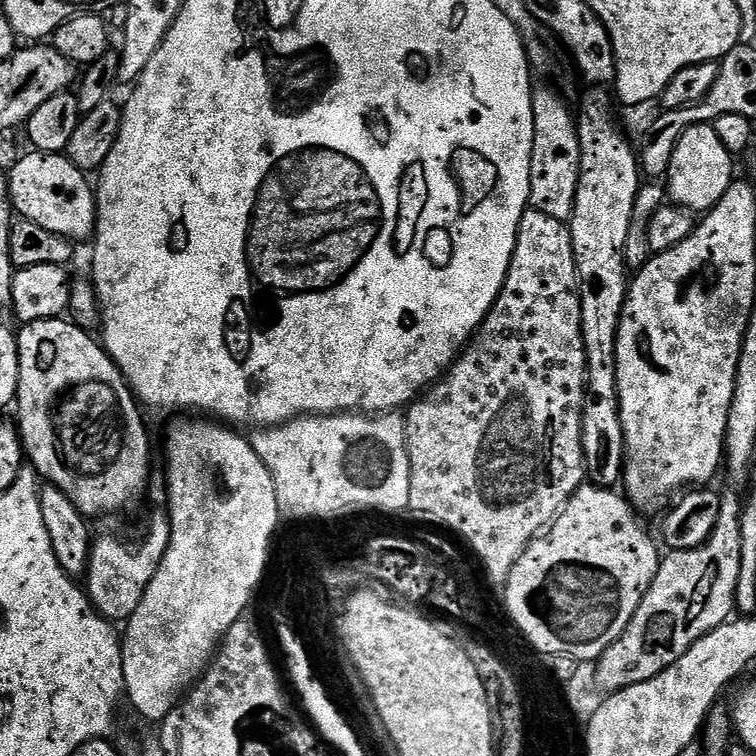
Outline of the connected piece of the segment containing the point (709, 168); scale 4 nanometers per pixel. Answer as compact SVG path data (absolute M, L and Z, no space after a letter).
M711 123L690 126L690 130L686 130L682 138L678 138L678 146L670 158L666 177L667 199L676 207L686 208L693 214L707 214L734 182L732 163L732 153L726 150L726 146L722 146Z

